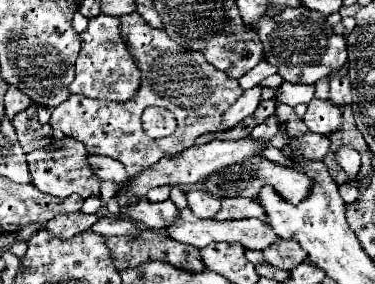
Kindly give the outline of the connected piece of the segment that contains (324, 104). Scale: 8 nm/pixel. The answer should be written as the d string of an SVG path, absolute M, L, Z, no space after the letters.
M312 99L306 113L306 127L314 133L332 135L342 123L342 111L330 101Z

